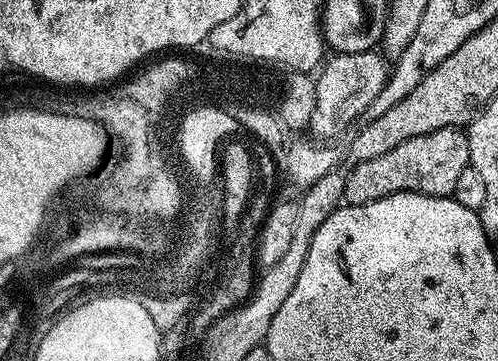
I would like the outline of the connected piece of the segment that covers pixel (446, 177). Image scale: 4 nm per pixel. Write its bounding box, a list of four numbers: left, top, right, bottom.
[344,126,470,206]

